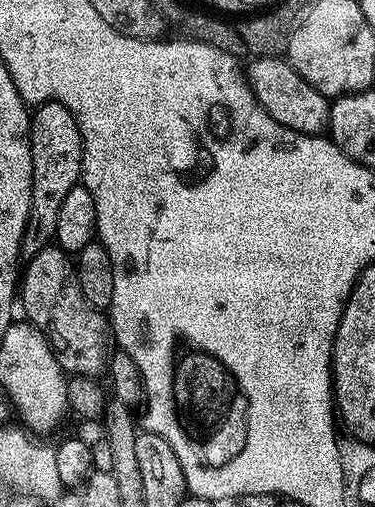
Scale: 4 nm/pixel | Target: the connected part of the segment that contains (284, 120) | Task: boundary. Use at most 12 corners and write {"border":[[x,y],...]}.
{"border":[[254,57],[244,67],[256,101],[305,135],[329,128],[331,100],[290,62]]}

